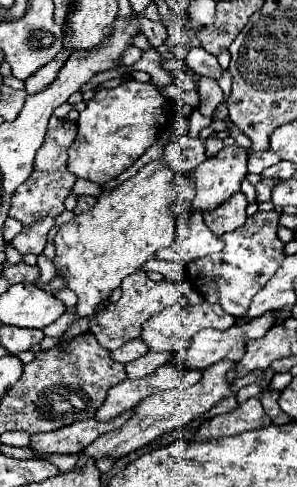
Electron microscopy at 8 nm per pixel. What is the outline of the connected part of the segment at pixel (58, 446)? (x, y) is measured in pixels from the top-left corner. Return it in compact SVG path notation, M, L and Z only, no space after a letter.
M127 410L127 412L115 416L107 422L87 418L87 420L79 420L79 422L73 422L69 426L63 426L59 430L53 430L53 432L33 434L31 436L31 448L37 450L37 452L43 452L43 454L81 452L83 448L87 448L99 436L121 428L131 416L133 416L133 410Z

